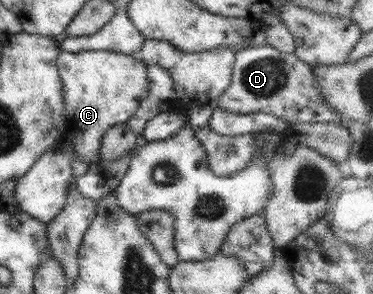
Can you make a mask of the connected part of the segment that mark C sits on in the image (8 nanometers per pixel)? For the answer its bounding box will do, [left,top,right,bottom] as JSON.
[56,49,149,165]

